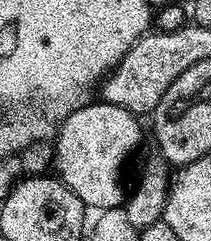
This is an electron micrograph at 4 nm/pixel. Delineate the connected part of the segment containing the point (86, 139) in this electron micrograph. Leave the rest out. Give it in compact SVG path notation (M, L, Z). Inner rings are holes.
M93 102L74 110L60 125L54 137L55 171L89 209L118 208L125 203L126 188L124 192L120 185L120 171L128 155L140 144L140 124L136 120L137 113L122 106Z

